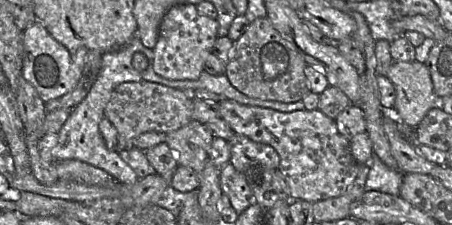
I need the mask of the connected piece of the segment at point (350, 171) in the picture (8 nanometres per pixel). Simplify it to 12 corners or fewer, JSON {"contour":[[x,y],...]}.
{"contour":[[219,101],[272,146],[291,200],[344,194],[360,164],[335,120]]}

